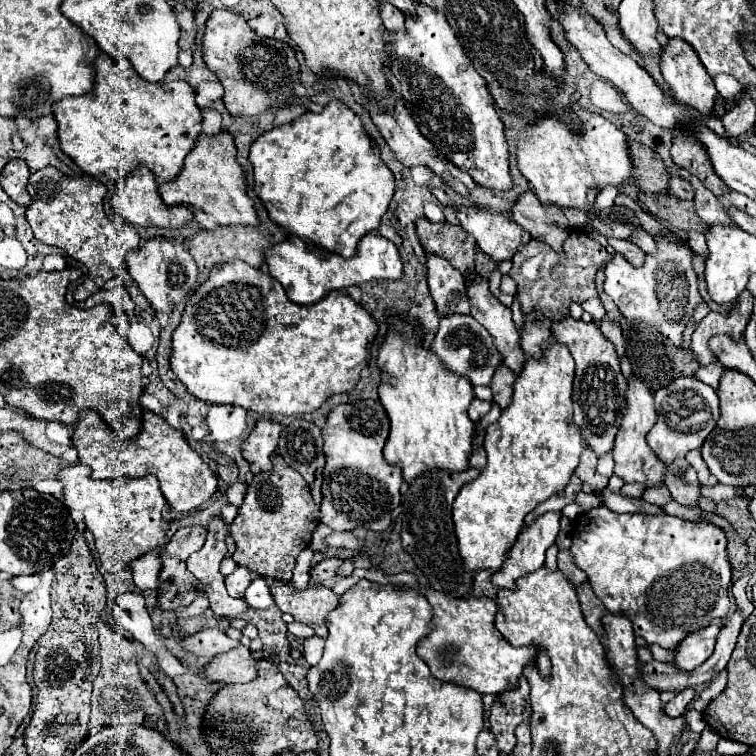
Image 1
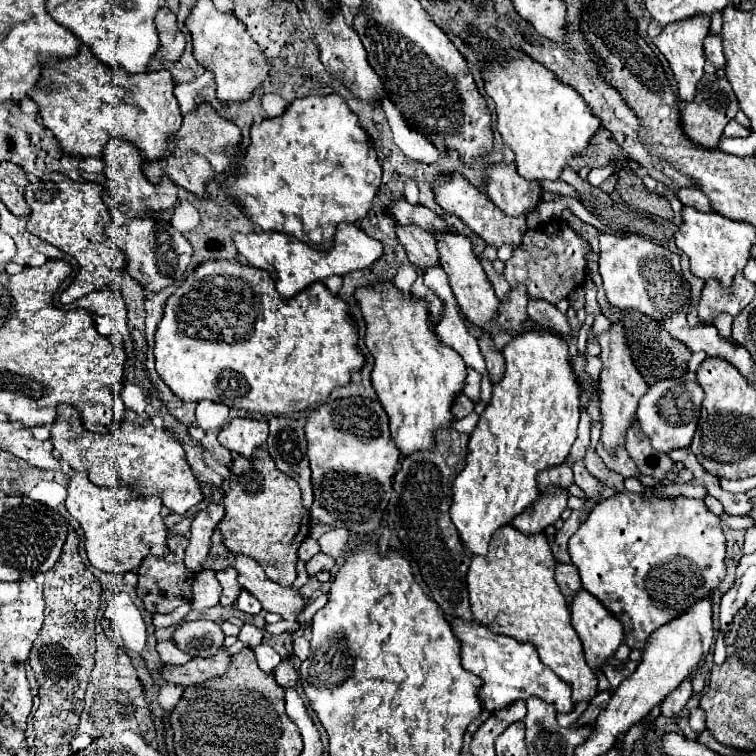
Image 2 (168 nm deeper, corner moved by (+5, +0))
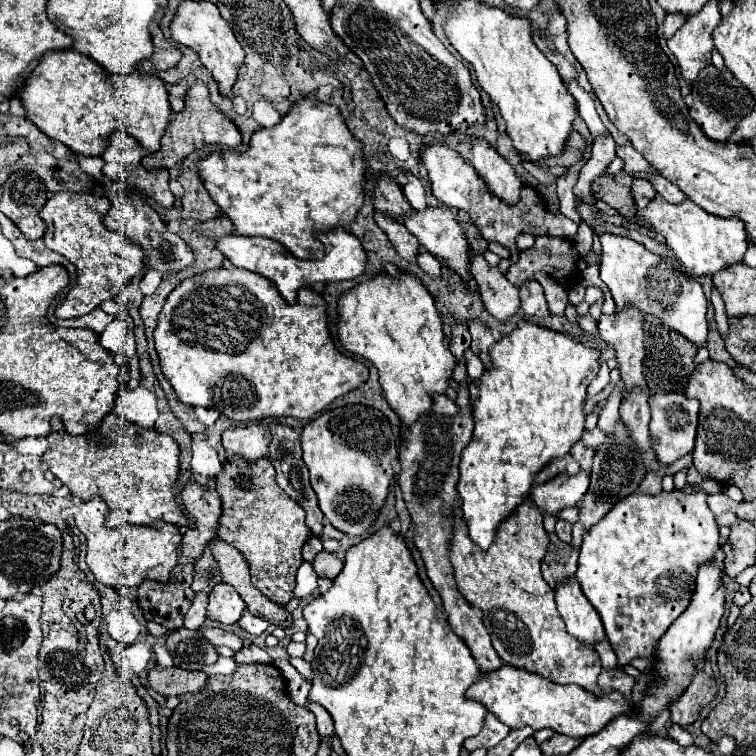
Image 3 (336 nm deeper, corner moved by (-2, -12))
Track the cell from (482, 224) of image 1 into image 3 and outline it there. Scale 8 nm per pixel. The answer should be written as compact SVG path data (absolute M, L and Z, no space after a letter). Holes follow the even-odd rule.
M441 142L425 144L421 150L421 162L427 168L431 192L435 194L435 198L439 202L443 202L447 208L465 210L487 242L499 242L505 248L509 248L511 252L515 252L515 238L521 232L535 234L533 226L537 226L537 236L555 232L555 236L565 238L565 240L573 240L573 236L577 232L577 224L573 220L563 218L561 214L553 216L551 212L547 212L543 208L543 200L539 198L539 194L529 186L523 188L523 196L519 198L519 204L513 204L513 206L503 204L503 200L499 200L495 194L489 192L487 184L479 178L475 168L457 150L449 148L447 144L441 144Z

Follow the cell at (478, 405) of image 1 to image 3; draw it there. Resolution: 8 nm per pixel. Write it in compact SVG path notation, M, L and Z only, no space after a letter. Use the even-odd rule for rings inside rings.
M435 394L435 398L433 398L433 410L439 412L439 414L453 416L455 414L455 402L449 400L445 394Z

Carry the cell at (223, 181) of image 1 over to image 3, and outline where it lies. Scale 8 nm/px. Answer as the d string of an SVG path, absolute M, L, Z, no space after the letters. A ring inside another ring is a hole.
M195 82L187 94L185 94L185 106L181 112L173 114L169 120L169 126L161 138L161 148L153 154L147 154L141 164L147 170L159 170L159 168L171 168L179 164L185 156L189 156L197 146L205 144L219 144L219 146L239 146L241 134L237 126L221 112L217 106L209 100L209 90L203 82Z

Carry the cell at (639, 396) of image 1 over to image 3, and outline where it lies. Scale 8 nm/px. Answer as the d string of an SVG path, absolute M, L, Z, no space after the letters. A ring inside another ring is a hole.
M623 308L611 316L601 314L601 318L597 320L597 328L599 336L617 352L621 378L625 382L623 394L627 394L635 386L647 386L641 368L645 356L643 314L637 308Z

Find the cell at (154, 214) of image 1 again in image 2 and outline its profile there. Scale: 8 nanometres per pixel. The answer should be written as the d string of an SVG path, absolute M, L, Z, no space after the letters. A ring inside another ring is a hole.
M122 138L110 140L110 144L104 150L104 162L106 162L108 190L120 204L128 206L128 210L132 210L132 212L164 212L164 210L176 206L178 188L170 180L164 180L160 186L150 184L146 180L146 176L142 174L142 162L144 160L142 160L138 148L132 146L130 142L126 142Z

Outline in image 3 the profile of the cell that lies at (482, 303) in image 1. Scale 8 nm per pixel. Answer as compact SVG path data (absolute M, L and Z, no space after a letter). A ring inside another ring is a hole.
M425 208L425 210L411 210L409 214L401 216L403 226L419 240L421 248L427 248L427 252L431 252L433 256L441 258L441 262L449 268L453 268L455 272L459 272L467 282L471 282L471 274L469 274L469 242L461 230L461 226L455 222L453 214L449 208Z

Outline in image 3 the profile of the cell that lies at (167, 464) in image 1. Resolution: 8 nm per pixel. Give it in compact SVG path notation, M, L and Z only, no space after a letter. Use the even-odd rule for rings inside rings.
M109 412L95 432L81 436L67 434L59 416L51 418L51 430L47 436L49 448L41 460L73 496L85 502L95 496L105 500L109 506L107 528L115 528L119 520L133 526L155 526L157 522L175 526L191 524L177 500L179 448L171 436L139 428L115 412Z

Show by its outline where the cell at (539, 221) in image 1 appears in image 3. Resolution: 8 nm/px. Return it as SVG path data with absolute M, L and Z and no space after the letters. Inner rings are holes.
M471 136L471 152L471 164L475 166L479 176L487 180L485 184L489 186L489 190L507 204L515 204L519 200L523 182L517 178L513 166L495 148L491 148L483 138L477 136Z

